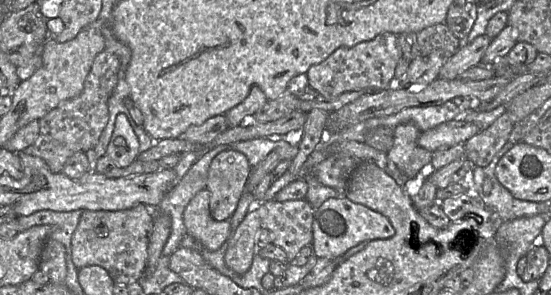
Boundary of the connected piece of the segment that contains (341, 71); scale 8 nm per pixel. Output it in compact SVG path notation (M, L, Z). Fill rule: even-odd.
M391 32L381 33L352 47L338 48L323 62L311 66L307 72L309 86L324 97L351 91L381 91L395 85L394 73L400 58L397 36Z

